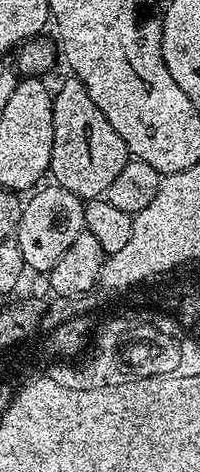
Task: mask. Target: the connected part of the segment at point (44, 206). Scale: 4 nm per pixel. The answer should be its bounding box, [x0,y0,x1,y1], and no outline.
[18,184,86,272]

